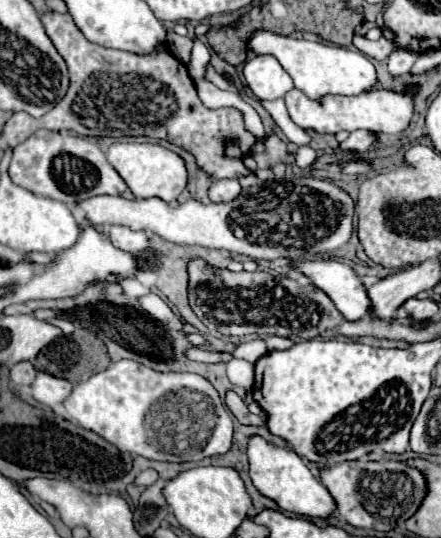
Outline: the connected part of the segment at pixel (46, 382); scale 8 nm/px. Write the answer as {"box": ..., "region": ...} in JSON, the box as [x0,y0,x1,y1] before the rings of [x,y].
{"box":[31,372,73,406],"region":[[[37,372],[35,380],[31,384],[31,396],[33,396],[33,400],[37,400],[41,404],[55,406],[67,398],[71,388],[73,388],[73,384],[69,380],[55,378],[47,372]]]}

